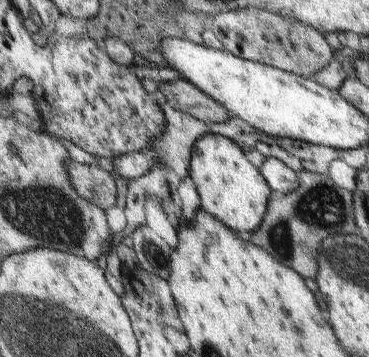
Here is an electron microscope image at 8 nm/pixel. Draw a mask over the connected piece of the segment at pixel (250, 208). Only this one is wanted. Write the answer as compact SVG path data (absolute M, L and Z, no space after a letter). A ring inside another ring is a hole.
M212 133L200 137L190 150L189 177L198 191L200 209L208 211L227 227L232 226L238 234L259 228L273 193L263 174L244 157L236 143Z

